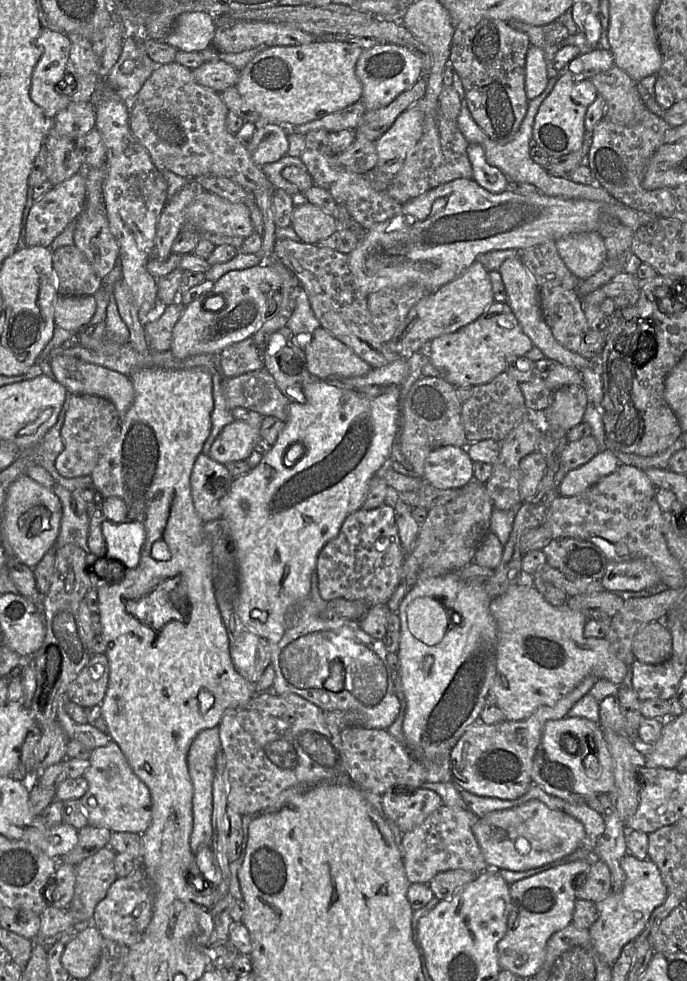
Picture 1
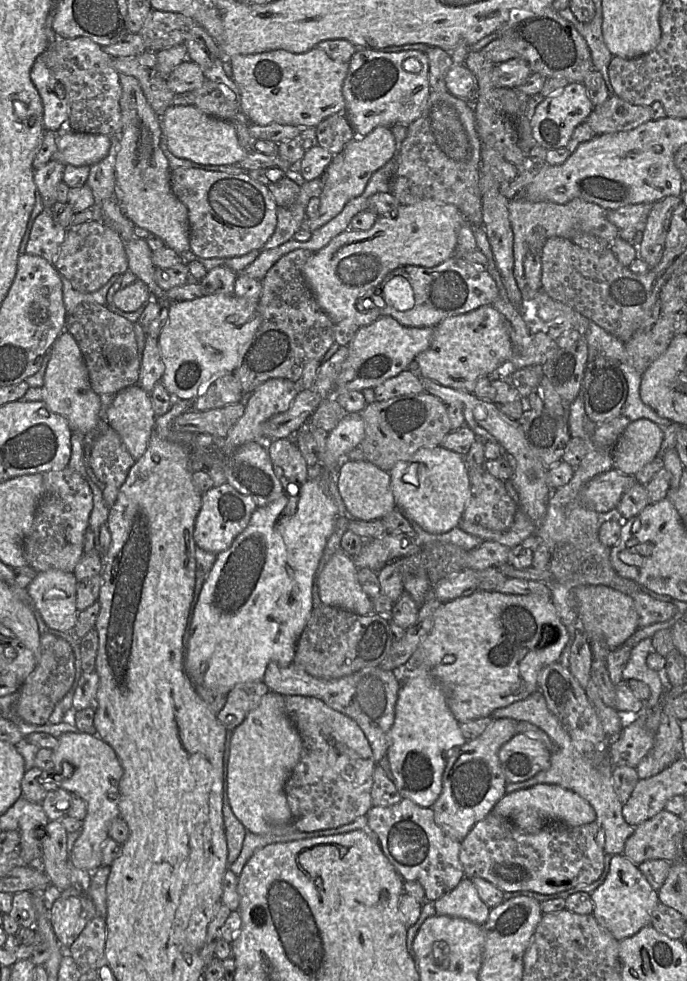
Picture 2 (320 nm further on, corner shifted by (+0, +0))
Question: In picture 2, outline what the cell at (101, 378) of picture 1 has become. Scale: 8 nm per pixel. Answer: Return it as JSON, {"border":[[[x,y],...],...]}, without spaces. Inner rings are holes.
{"border":[[[139,384],[118,392],[107,409],[107,420],[120,435],[135,460],[145,453],[154,428],[156,414],[150,394]]]}

